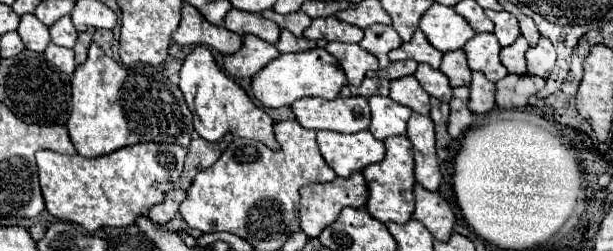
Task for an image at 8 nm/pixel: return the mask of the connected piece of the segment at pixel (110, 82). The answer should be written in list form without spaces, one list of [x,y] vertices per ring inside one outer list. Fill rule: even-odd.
[[[89,45],[89,57],[83,65],[77,65],[73,77],[71,77],[71,117],[67,121],[67,131],[71,135],[71,141],[79,155],[85,157],[99,157],[113,153],[125,145],[135,143],[177,143],[181,147],[187,147],[193,133],[193,115],[187,109],[187,103],[183,99],[183,93],[177,85],[173,85],[163,73],[159,73],[155,67],[149,65],[135,65],[125,67],[107,57],[99,45]]]

